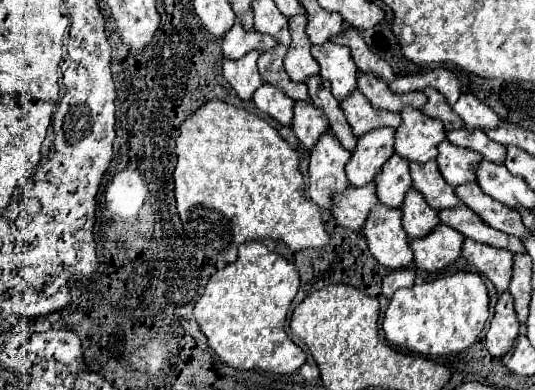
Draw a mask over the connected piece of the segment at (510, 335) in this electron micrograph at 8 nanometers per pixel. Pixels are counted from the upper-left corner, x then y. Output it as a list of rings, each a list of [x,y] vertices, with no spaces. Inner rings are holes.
[[[503,292],[499,296],[495,316],[487,332],[487,350],[497,358],[505,356],[511,350],[517,334],[519,334],[519,322],[513,310],[513,296],[509,292]]]

